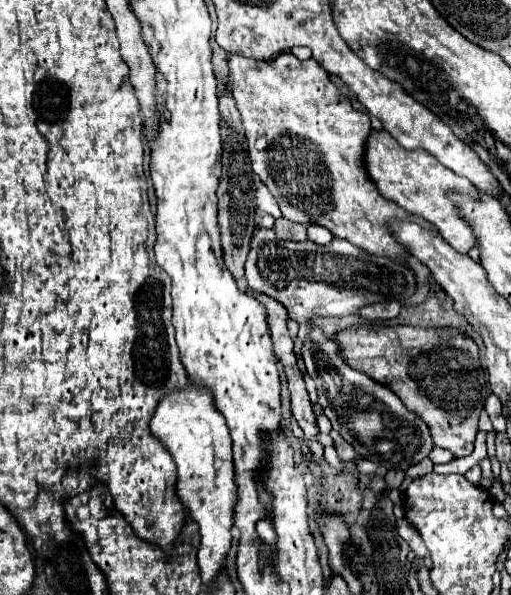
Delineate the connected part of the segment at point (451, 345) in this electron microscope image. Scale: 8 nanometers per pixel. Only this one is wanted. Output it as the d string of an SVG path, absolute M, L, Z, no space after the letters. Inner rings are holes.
M361 325L345 329L335 339L345 361L387 385L431 429L433 443L449 449L455 457L473 453L479 413L489 395L487 377L479 359L477 343L455 327L411 325Z

